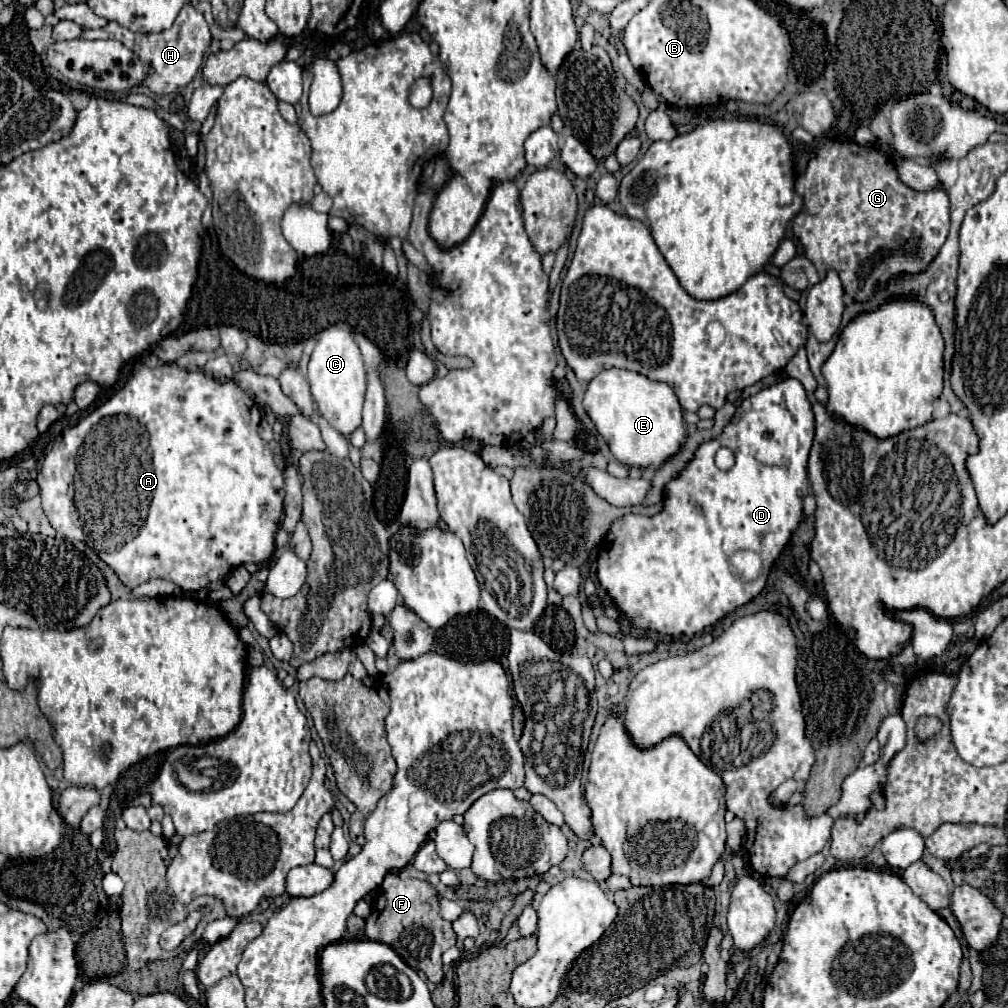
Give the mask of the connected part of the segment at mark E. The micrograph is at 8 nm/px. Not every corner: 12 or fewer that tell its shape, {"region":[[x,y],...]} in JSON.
{"region":[[627,369],[583,407],[619,463],[657,469],[685,437],[667,383]]}

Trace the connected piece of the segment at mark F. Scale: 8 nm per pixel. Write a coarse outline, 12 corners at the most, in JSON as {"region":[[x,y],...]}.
{"region":[[388,873],[363,939],[439,985],[457,943],[439,891]]}

